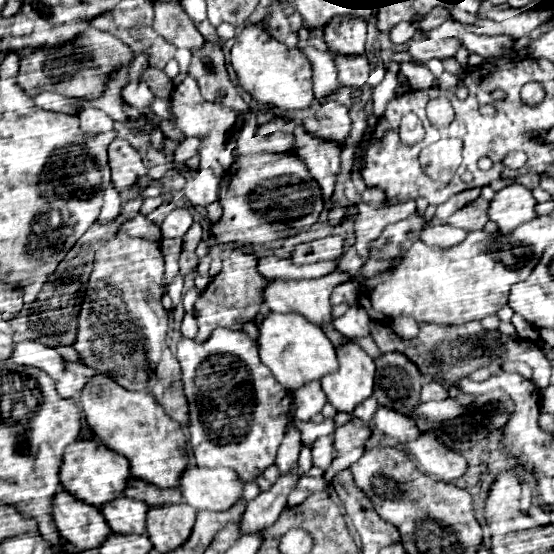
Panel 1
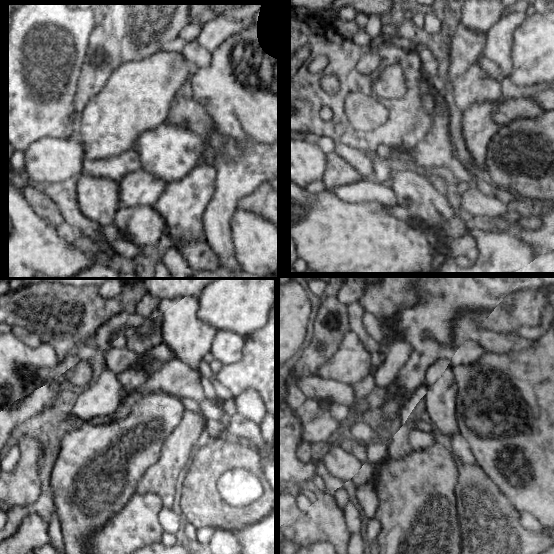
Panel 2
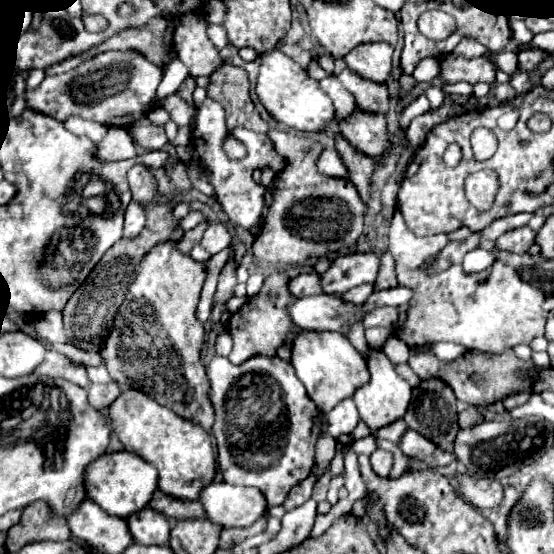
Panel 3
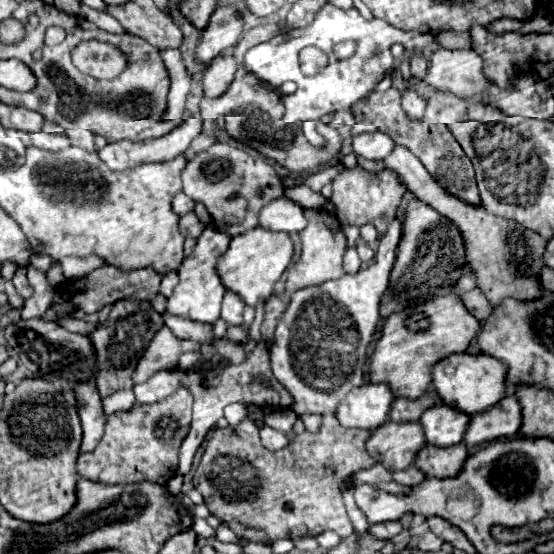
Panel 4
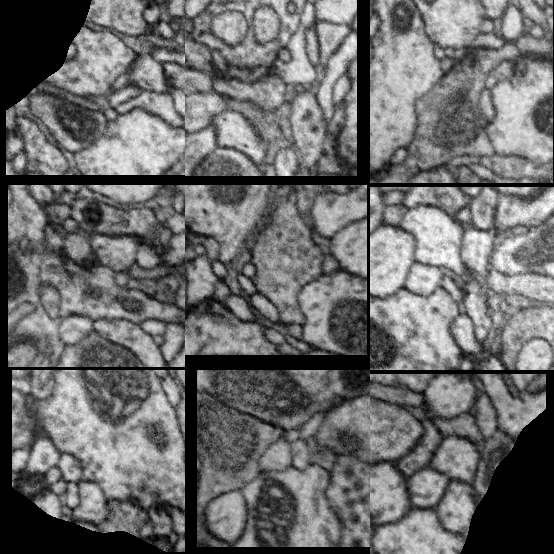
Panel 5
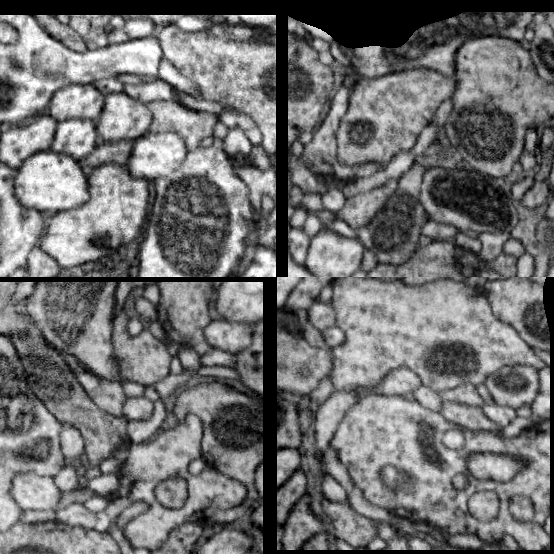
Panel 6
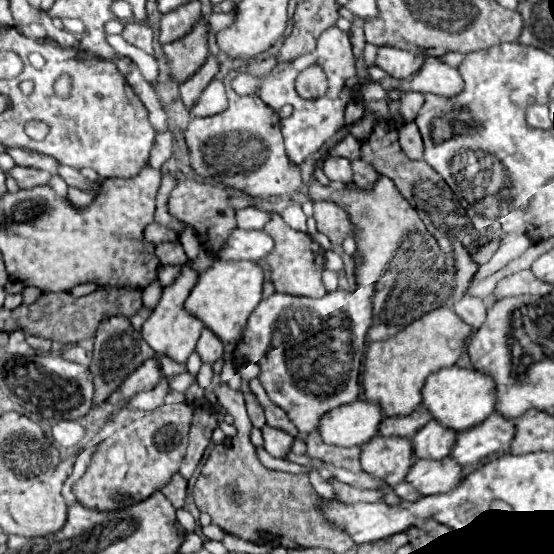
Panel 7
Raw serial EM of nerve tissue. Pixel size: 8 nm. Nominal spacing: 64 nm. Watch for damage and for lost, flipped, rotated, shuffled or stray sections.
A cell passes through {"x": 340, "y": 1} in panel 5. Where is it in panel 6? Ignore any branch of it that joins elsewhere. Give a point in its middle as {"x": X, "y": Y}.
{"x": 516, "y": 387}

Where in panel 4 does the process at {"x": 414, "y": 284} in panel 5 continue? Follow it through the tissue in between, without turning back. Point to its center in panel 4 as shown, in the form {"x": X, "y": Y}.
{"x": 232, "y": 312}

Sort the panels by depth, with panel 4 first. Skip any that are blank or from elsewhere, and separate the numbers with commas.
4, 6, 7, 3, 1, 2, 5

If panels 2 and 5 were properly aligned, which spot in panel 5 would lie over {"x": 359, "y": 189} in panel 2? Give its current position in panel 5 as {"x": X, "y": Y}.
{"x": 334, "y": 61}

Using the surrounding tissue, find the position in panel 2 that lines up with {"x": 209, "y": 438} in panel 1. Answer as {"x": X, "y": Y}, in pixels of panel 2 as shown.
{"x": 63, "y": 108}

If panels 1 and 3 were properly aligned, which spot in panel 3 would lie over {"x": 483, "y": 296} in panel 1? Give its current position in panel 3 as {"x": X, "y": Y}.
{"x": 520, "y": 324}

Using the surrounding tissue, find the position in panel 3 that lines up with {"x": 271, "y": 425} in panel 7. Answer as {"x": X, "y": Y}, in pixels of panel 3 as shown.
{"x": 304, "y": 503}

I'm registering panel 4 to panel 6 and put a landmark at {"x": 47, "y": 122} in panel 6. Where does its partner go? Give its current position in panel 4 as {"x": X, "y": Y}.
{"x": 466, "y": 444}

